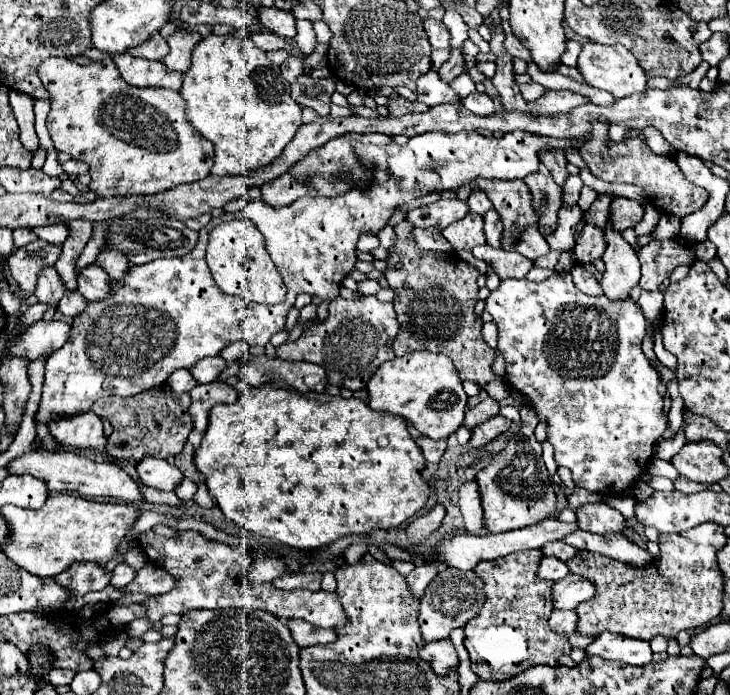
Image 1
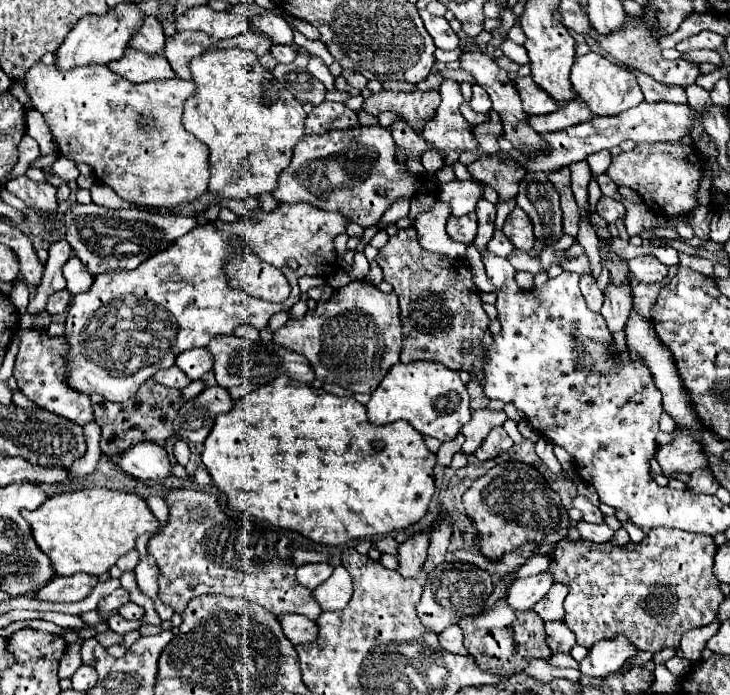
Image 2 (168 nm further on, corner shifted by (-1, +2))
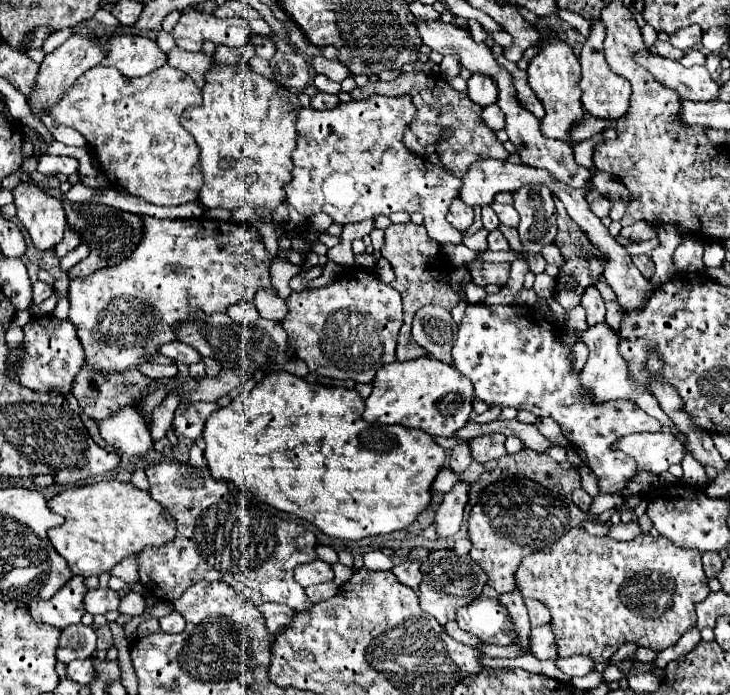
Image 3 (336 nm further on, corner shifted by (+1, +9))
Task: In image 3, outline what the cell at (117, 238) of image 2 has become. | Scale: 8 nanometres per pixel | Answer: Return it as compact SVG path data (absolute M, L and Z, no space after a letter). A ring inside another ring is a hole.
M63 203L65 207L65 215L67 215L67 223L71 227L75 227L75 231L81 233L83 241L87 241L87 245L91 247L91 255L87 259L83 259L79 265L75 265L73 269L69 269L69 279L75 277L87 277L91 273L95 273L97 269L103 267L113 267L119 261L127 259L133 251L135 245L139 245L141 237L143 237L143 225L141 225L141 217L133 215L133 213L125 213L125 211L117 211L105 205L77 205L77 203Z

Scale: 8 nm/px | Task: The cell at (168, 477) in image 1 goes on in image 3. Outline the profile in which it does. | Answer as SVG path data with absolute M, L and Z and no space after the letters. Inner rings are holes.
M125 405L111 417L99 421L101 437L123 455L139 455L153 447L149 427L135 407Z

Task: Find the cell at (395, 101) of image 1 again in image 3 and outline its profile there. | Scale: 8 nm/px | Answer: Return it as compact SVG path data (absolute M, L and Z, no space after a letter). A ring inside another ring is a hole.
M423 71L415 73L403 73L397 79L385 83L385 81L375 81L367 83L365 87L355 87L349 93L353 99L367 99L371 95L391 95L391 97L401 97L409 95L419 109L415 117L415 125L411 125L411 131L417 135L419 143L425 147L433 147L435 153L439 155L439 161L443 167L453 175L453 177L463 177L468 171L469 166L479 159L499 159L505 161L509 153L497 141L495 133L485 125L481 119L481 107L475 105L465 91L453 89L441 75L427 75ZM439 131L451 131L453 135L447 141L439 143Z

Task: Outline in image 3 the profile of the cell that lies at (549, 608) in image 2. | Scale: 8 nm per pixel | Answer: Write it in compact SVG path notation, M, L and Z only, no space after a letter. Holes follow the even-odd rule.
M525 599L525 607L527 607L527 613L529 613L529 619L531 619L531 625L533 627L547 625L551 621L551 615L547 613L547 607L545 605L539 605L539 601Z

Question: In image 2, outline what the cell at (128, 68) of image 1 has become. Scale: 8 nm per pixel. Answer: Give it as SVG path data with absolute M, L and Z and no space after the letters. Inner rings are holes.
M133 48L125 50L125 56L121 60L115 60L109 64L109 68L129 82L149 82L159 78L175 78L175 72L171 70L165 56L159 54L143 54Z

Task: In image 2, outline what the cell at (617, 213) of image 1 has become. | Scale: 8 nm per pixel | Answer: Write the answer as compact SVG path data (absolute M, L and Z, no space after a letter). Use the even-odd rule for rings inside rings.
M601 196L599 204L597 204L597 212L599 212L599 216L601 216L607 224L613 224L615 220L619 220L619 218L625 216L625 206L623 206L621 202L613 200L613 198Z

